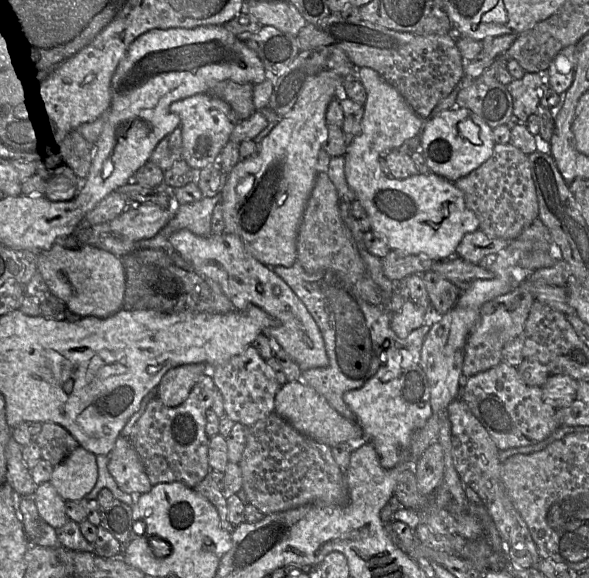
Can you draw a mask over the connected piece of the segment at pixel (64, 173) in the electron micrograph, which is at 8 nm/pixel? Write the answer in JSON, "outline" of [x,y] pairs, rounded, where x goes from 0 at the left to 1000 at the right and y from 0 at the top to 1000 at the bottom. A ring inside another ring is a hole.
{"outline":[[[90,284],[80,296],[75,315],[76,343],[85,348],[114,348],[131,334],[138,313],[117,284]]]}

